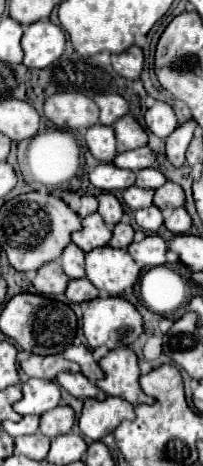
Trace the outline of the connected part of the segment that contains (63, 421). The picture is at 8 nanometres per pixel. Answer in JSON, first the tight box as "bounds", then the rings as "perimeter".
{"bounds":[40,406,74,438],"perimeter":[[[56,406],[54,410],[48,410],[44,416],[40,416],[40,432],[46,434],[48,438],[56,438],[62,436],[66,432],[70,432],[70,428],[74,426],[74,410],[70,406]]]}

